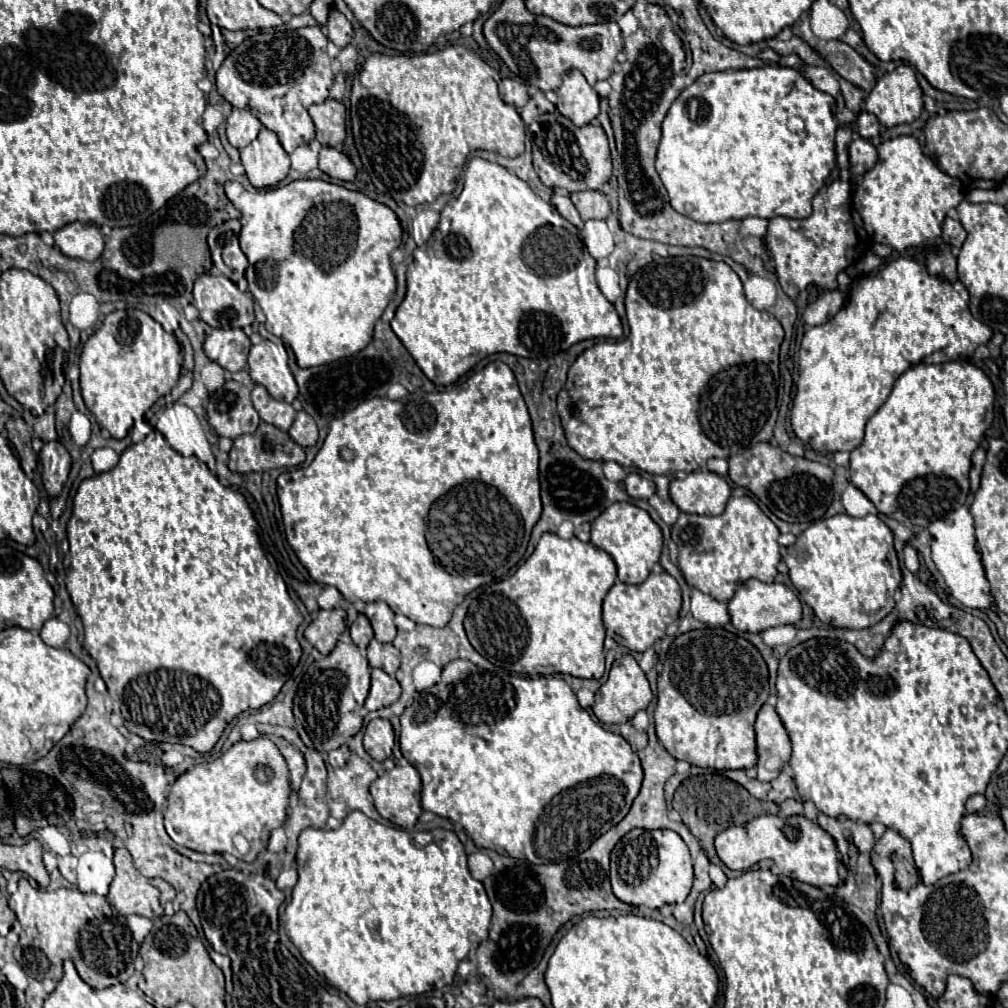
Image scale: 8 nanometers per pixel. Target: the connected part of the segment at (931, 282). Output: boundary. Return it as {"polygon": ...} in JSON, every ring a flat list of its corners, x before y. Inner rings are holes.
{"polygon":[[897,259,897,261,891,261,889,265,885,265,875,277,867,279,867,281,859,281,855,287,851,287,849,295,847,295,847,301,845,305,841,307,841,311,831,317,827,323,819,325,819,327,811,327,805,335,803,335,803,341,801,341,801,349,799,349,799,381,797,381,797,393,795,393,795,399,793,399,793,409,791,409,791,427,793,427,793,433,803,441,807,443,811,449,827,455,827,453,833,453,833,451,853,451,861,439,863,439,863,427,865,423,879,411,879,407,887,401,895,381,899,379,899,375,903,375,911,365,915,363,921,363,921,361,931,361,931,363,947,363,947,361,961,361,961,359,971,359,975,349,979,345,985,345,987,341,991,339,991,329,987,325,983,325,981,321,977,321,971,311,969,311,969,295,967,295,967,289,957,281,957,283,947,283,947,281,941,281,937,277,931,277,927,271,925,271,925,265,913,261,913,259]]}

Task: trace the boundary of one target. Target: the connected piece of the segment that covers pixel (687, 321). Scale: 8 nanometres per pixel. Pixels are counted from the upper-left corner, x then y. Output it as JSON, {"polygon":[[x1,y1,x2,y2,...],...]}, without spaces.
{"polygon":[[667,257,665,265,649,263,641,271,633,275,629,281,627,297,627,319,631,327,631,335,621,343,617,341,612,345,612,340,607,339,593,345,591,349,583,351,577,361,571,365,567,383,561,389,557,397,557,413,561,417,561,425,567,437,567,443,573,451,577,451,583,459,593,461,615,461,621,467,637,467,641,471,647,471,651,475,675,475,675,473,687,473,695,469,705,469,707,461,713,457,727,459,739,449,747,447,751,439,763,429,769,413,777,405,777,387,779,387,779,347,783,341,783,327,781,323,767,311,757,311,751,303,747,303,743,295,743,285,737,273,727,263,715,263,701,257,689,257,689,259,675,259]]}

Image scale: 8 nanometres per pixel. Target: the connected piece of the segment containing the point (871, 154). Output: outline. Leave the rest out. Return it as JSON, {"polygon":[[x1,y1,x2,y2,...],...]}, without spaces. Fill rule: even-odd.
{"polygon":[[857,135,849,145,849,163,851,163,851,173,861,177,877,163,877,149,869,139]]}

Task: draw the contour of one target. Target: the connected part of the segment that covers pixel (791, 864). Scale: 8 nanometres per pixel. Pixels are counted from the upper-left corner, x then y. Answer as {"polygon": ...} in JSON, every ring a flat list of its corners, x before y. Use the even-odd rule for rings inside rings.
{"polygon":[[763,815,755,817,741,827,729,827,715,837,715,849,719,859,731,871,745,871,761,859,773,859,783,875,815,885,815,887,835,887,841,883,839,877,839,853,833,839,811,819,795,815,795,817,775,817]]}

